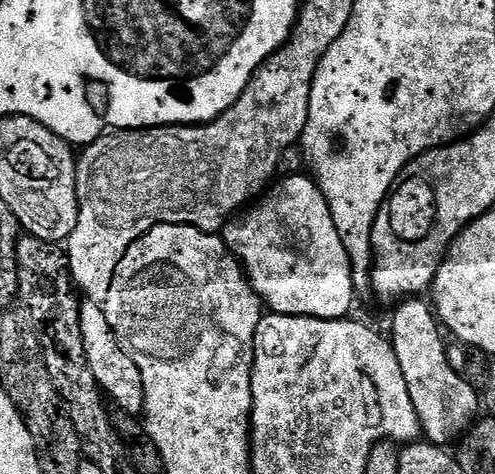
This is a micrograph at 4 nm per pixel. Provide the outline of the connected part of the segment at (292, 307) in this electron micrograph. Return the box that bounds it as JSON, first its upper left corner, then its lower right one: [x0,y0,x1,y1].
[222,175,354,320]

